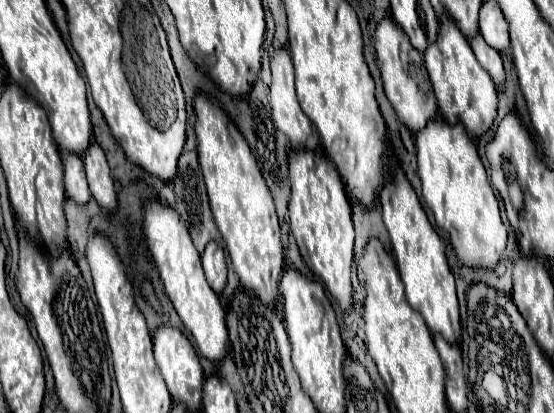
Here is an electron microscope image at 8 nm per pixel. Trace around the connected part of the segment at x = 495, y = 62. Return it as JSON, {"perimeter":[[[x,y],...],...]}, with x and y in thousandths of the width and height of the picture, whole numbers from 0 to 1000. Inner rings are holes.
{"perimeter":[[[866,82],[848,92],[848,111],[852,111],[863,150],[870,155],[870,165],[877,165],[884,174],[888,194],[895,199],[895,208],[903,208],[910,199],[910,160],[906,160],[903,131],[892,116],[884,116]]]}

